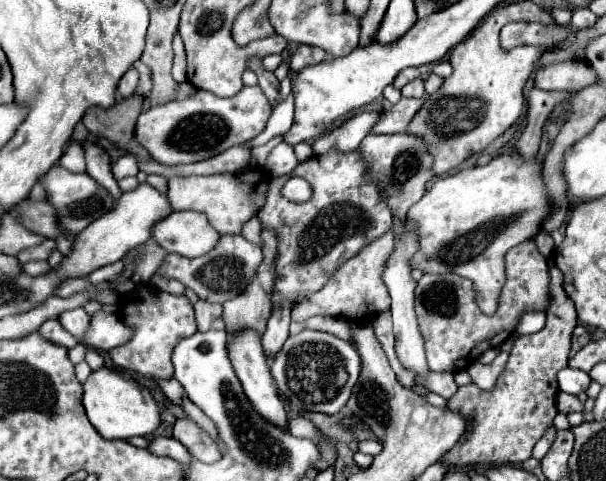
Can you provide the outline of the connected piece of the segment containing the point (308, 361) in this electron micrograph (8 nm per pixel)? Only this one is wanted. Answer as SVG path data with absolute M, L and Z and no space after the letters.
M306 329L288 337L282 351L272 361L272 377L278 385L278 391L296 411L318 411L334 415L344 409L350 391L358 381L362 369L360 363L360 355L350 343L330 333Z

